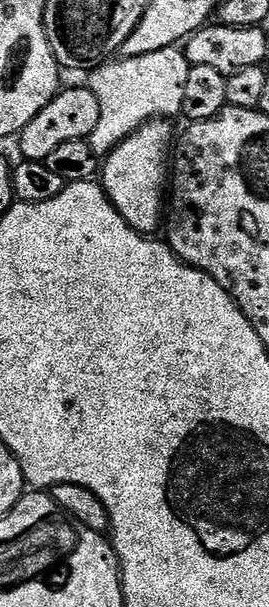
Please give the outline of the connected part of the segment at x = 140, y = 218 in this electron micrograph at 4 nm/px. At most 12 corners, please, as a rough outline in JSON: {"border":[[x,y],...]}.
{"border":[[150,120],[112,149],[100,183],[136,231],[163,227],[176,131]]}

